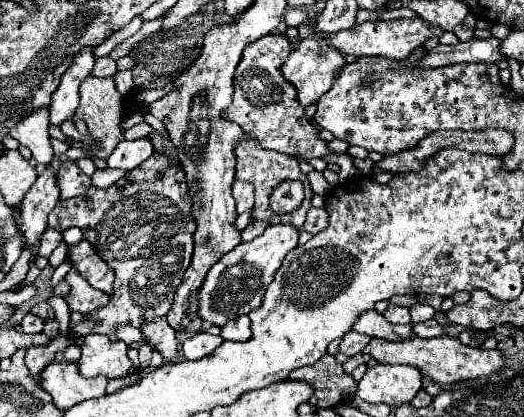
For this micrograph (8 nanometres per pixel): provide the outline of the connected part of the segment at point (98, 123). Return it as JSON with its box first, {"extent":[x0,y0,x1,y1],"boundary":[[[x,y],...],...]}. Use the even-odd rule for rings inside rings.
{"extent":[60,77,136,159],"boundary":[[[86,77],[80,85],[80,107],[76,111],[76,119],[82,119],[88,127],[88,135],[80,135],[76,125],[74,125],[74,119],[72,121],[66,121],[60,129],[64,131],[64,135],[72,137],[74,141],[82,143],[84,149],[88,151],[88,155],[96,155],[96,157],[102,157],[102,159],[108,159],[110,153],[114,151],[114,147],[124,139],[124,131],[120,127],[122,119],[132,111],[136,109],[136,101],[134,97],[122,97],[118,91],[116,91],[116,85],[114,85],[114,79],[106,77],[106,79],[100,79],[100,77]]]}

